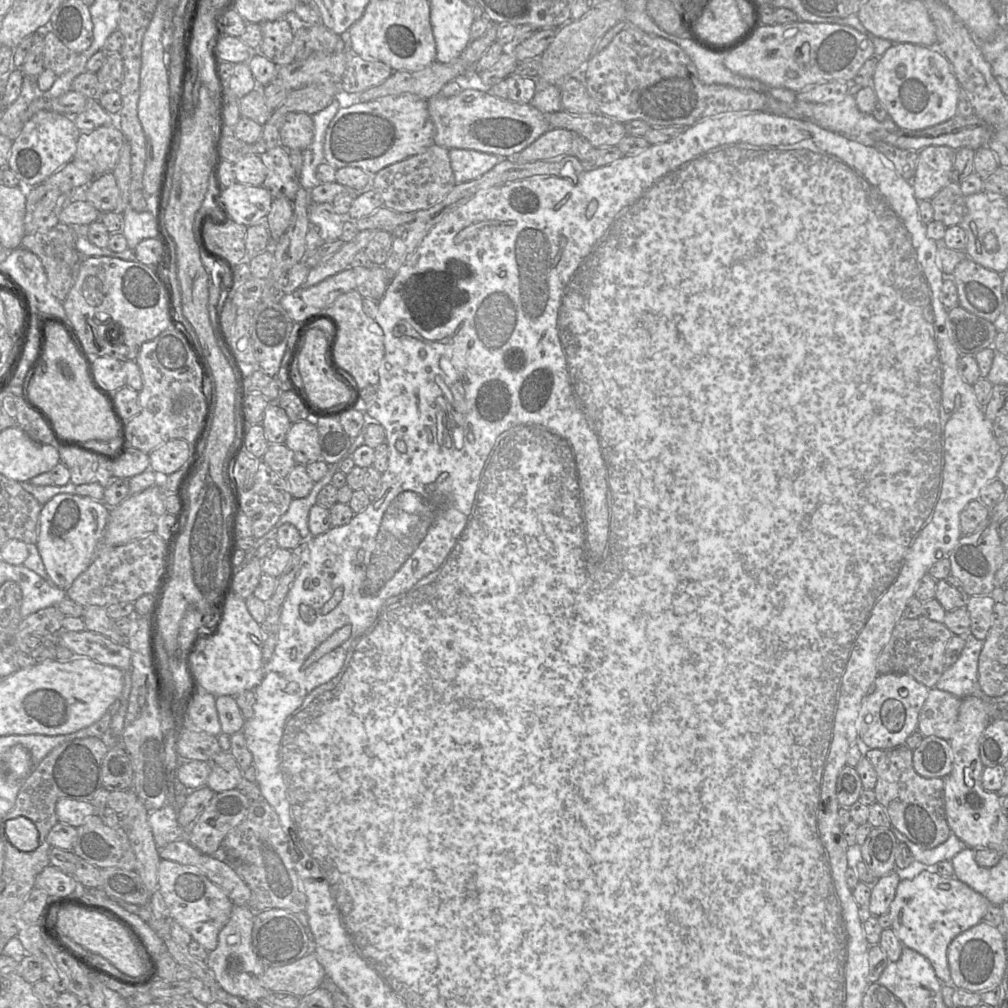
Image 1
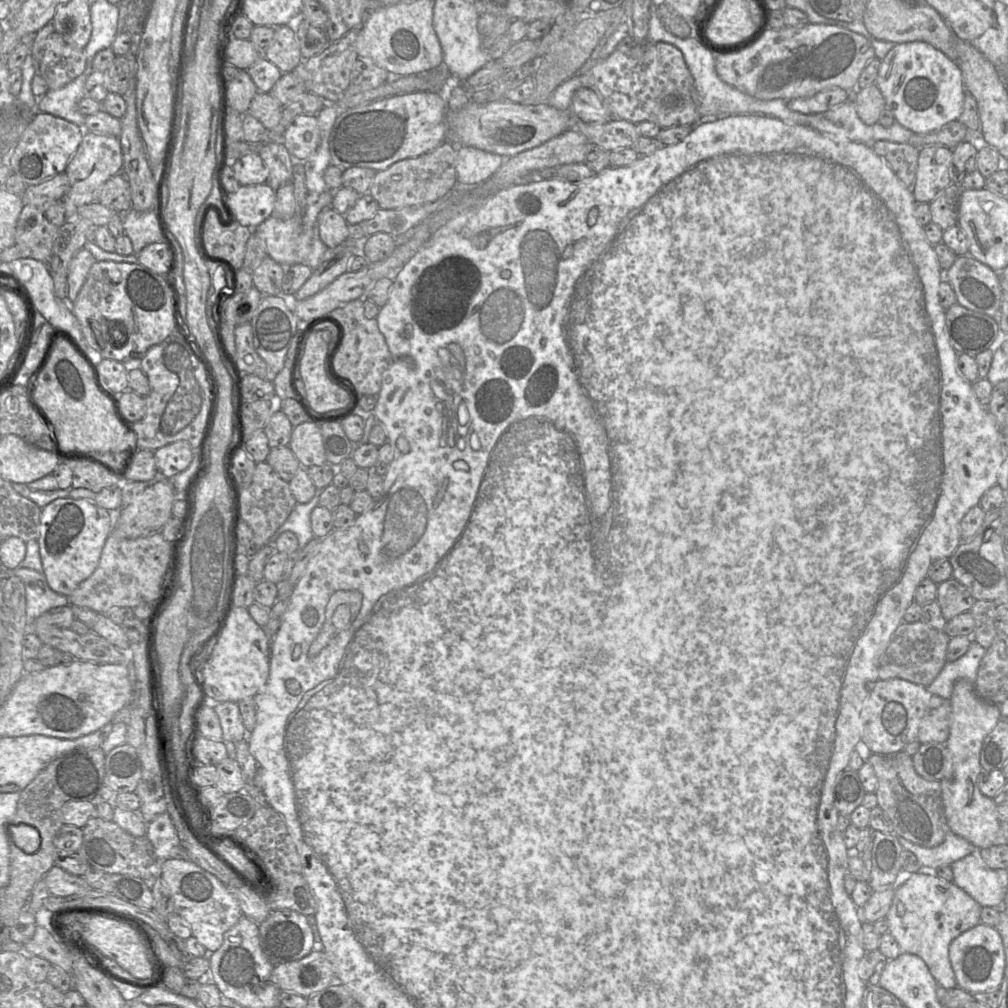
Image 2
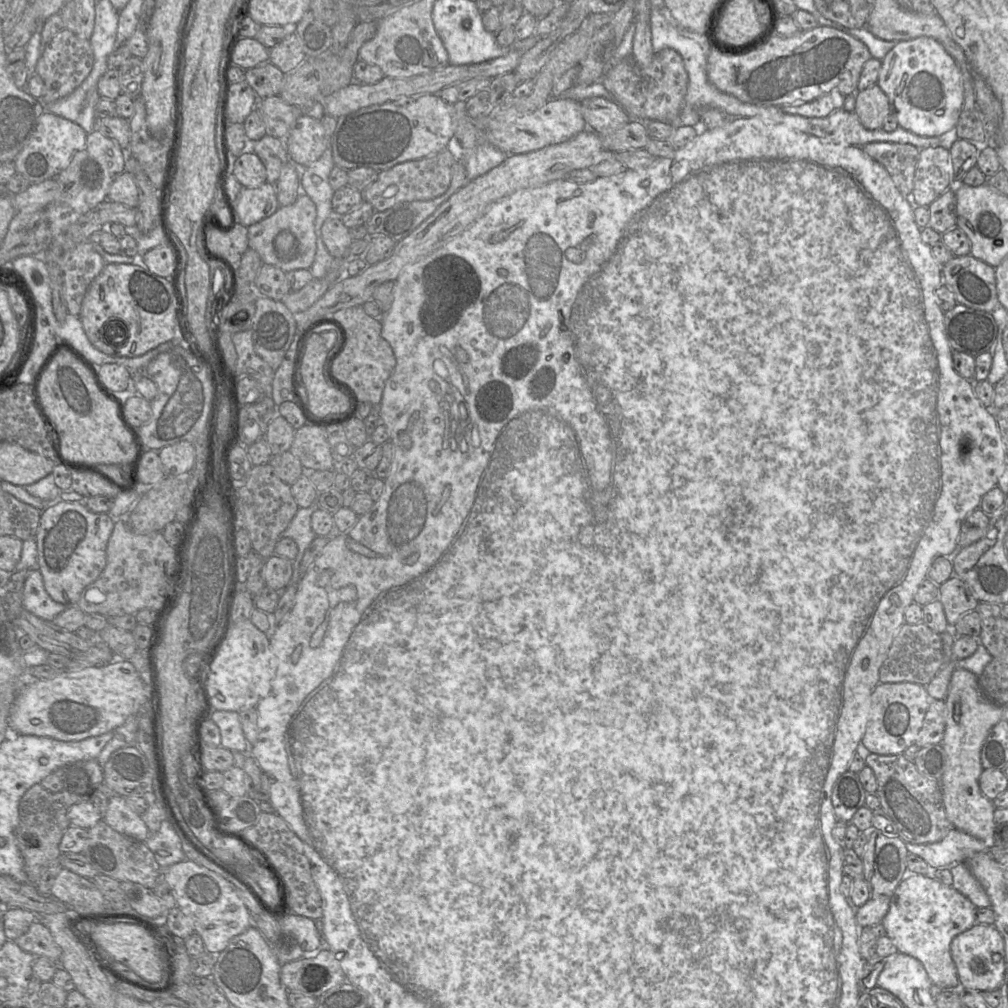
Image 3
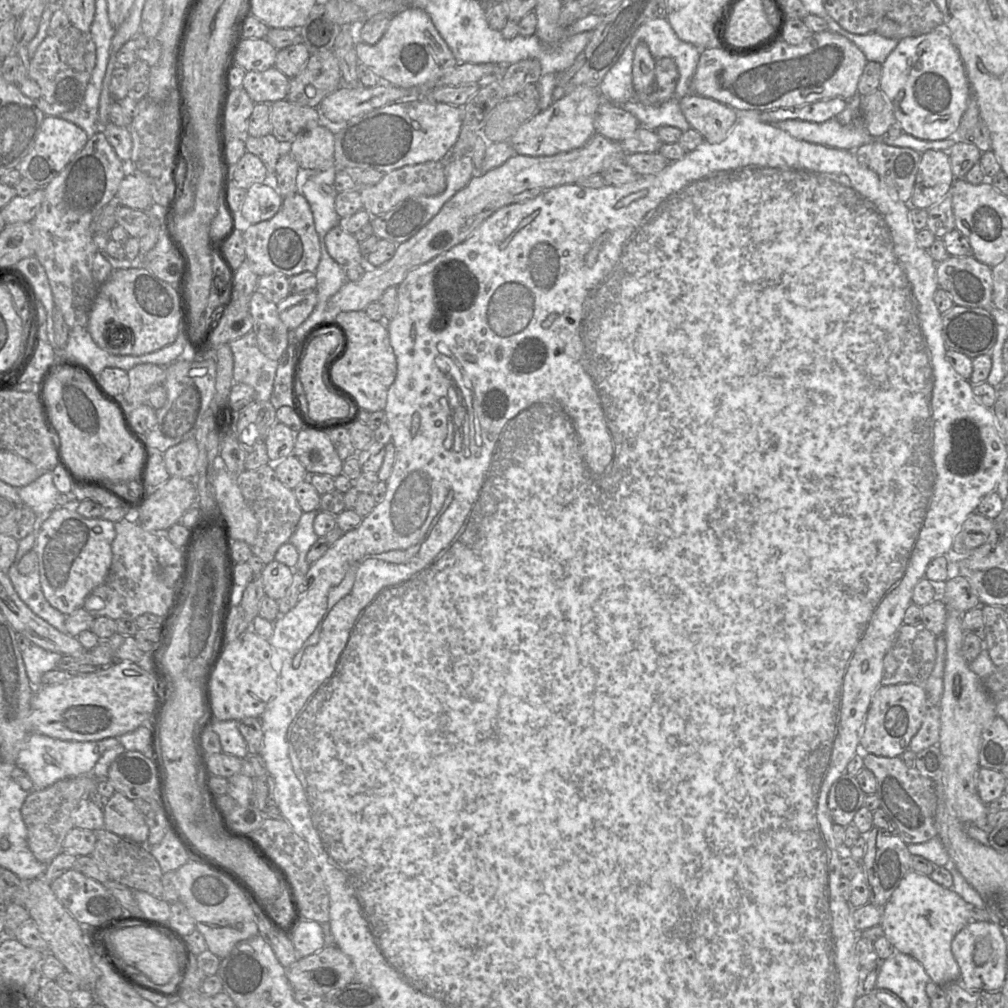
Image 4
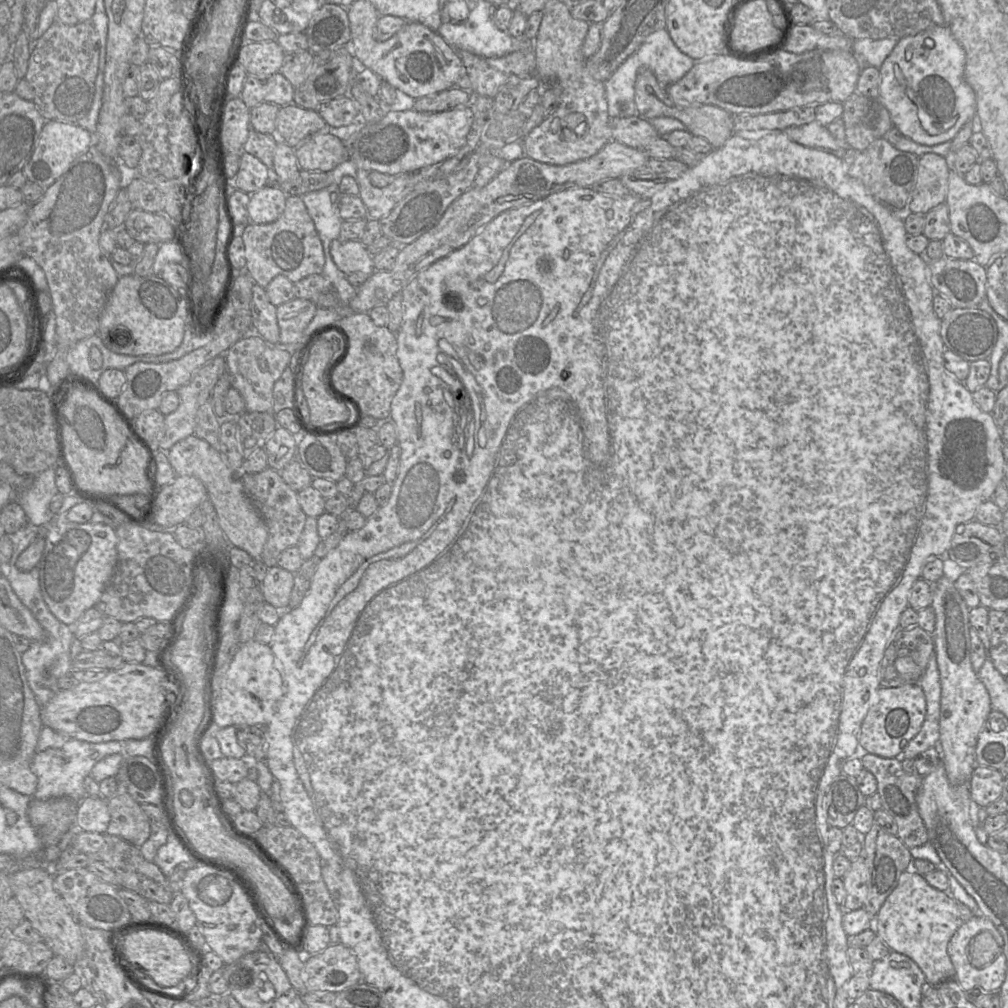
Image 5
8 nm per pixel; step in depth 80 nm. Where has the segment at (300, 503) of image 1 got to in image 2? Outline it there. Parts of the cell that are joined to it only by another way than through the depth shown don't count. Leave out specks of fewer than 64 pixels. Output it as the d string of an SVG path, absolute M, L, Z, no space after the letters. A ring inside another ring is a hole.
M317 490L314 497L308 503L296 504L296 506L294 507L294 509L292 510L292 512L290 513L286 521L275 532L274 542L279 535L281 535L283 532L286 532L286 531L293 532L296 535L298 539L298 550L303 549L307 545L307 543L313 539L314 535L311 529L310 517L313 509L317 507L319 504L319 496L321 491L322 490Z

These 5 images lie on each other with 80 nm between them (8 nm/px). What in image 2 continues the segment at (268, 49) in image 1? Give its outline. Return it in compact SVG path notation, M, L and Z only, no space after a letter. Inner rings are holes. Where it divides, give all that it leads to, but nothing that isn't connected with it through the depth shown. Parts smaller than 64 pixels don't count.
M287 25L271 27L275 27L274 36L263 56L282 73L291 72L303 60L295 32Z

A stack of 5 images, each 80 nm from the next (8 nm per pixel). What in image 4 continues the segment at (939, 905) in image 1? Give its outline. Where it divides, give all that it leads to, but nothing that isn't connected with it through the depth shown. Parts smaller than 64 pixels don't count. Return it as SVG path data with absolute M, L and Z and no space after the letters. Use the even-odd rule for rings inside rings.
M911 870L903 877L883 907L880 927L884 932L883 936L888 939L896 951L912 956L924 967L931 982L938 987L950 986L960 982L960 968L951 952L951 943L954 936L971 921L968 905L951 888L945 888L929 876Z

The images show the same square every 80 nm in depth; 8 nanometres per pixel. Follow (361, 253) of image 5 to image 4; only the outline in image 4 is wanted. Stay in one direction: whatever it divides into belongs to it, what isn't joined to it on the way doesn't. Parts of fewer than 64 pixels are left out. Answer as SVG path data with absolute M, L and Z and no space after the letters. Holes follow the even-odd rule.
M339 224L327 232L325 244L329 255L343 268L364 263L358 240Z

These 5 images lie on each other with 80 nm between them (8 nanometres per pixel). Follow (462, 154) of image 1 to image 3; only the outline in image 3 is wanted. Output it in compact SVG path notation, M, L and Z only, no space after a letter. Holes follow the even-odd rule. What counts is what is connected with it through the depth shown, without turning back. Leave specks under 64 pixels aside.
M480 143L474 150L466 152L463 163L468 181L484 175L502 164L508 155L502 150L488 143Z

